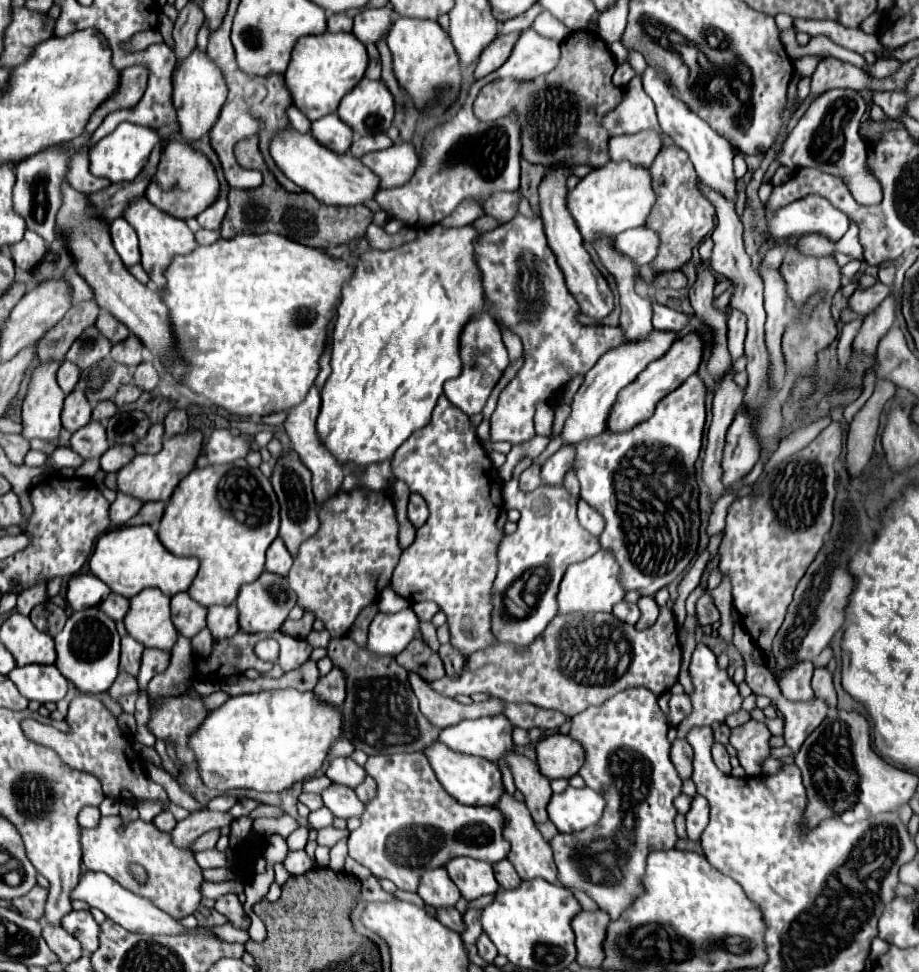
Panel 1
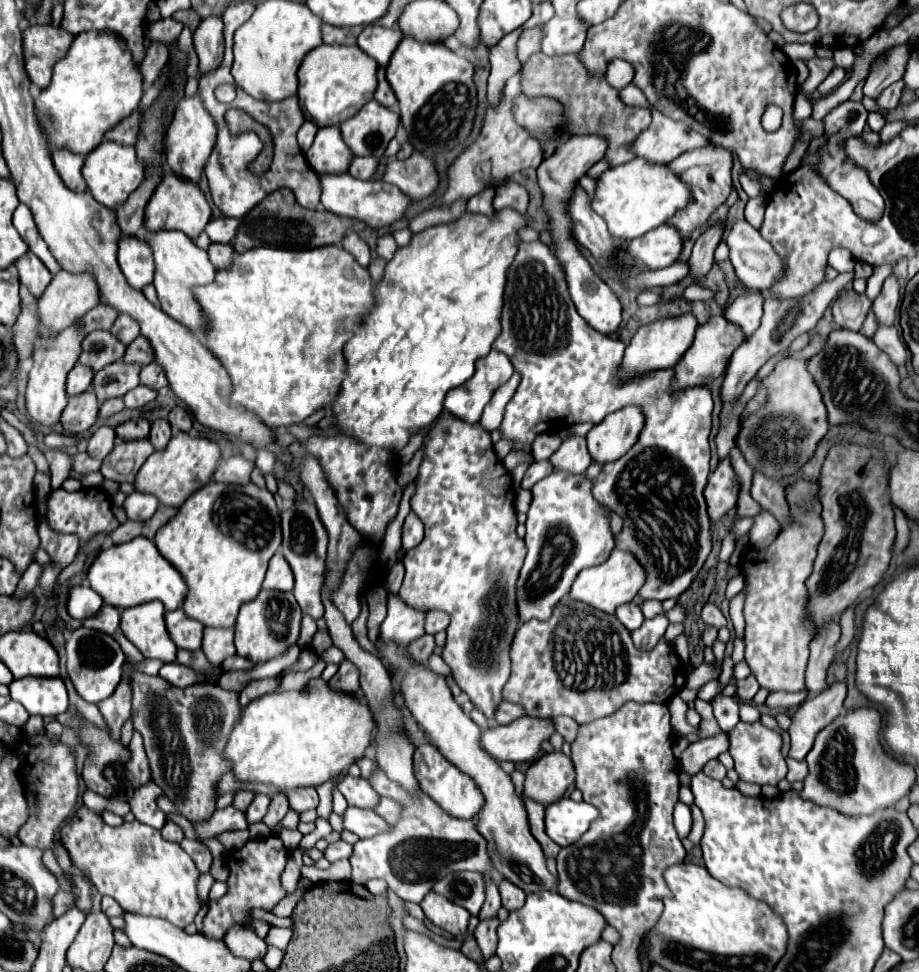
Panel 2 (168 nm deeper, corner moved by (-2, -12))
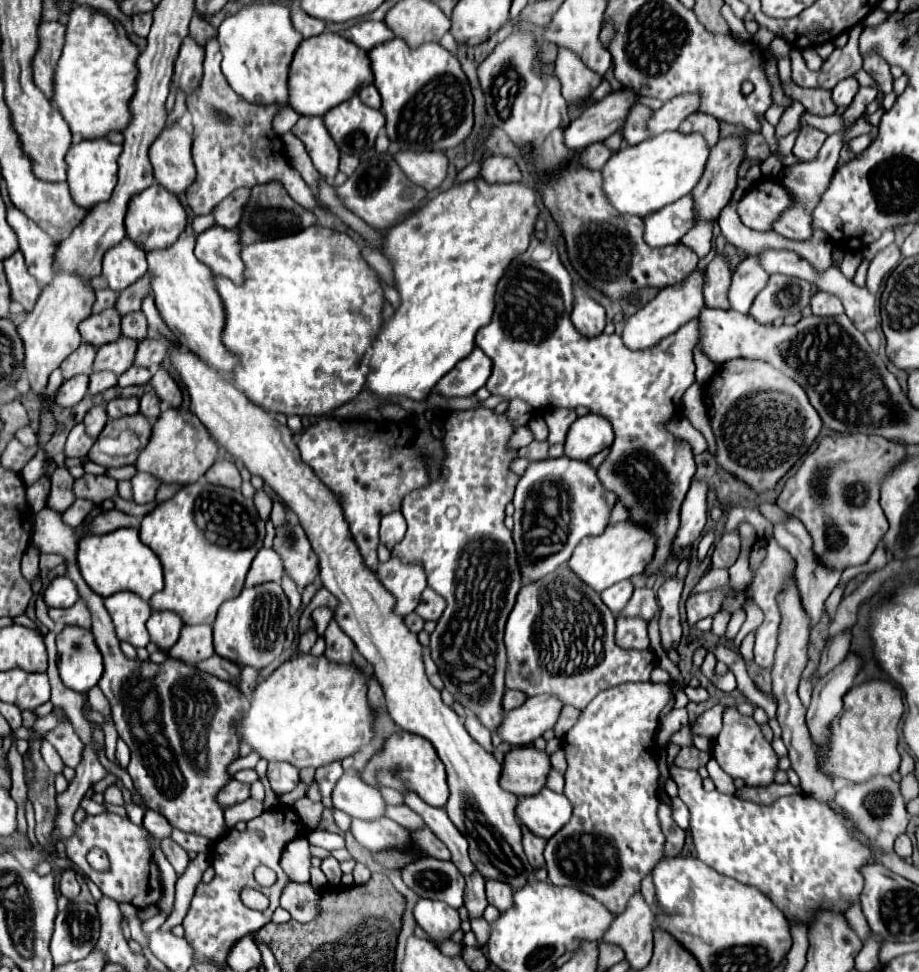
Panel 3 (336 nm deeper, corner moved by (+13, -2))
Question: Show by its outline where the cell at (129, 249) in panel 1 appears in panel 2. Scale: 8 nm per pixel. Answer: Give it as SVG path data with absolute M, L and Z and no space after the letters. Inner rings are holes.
M136 236L120 238L118 264L132 288L140 290L144 284L152 282L152 276L154 276L152 252L148 252L148 248L144 248L144 244L140 244L140 238L136 238Z

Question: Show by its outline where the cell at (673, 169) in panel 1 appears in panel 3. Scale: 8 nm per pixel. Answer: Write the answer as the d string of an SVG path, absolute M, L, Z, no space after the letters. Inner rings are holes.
M693 112L689 118L685 118L685 122L681 122L679 130L683 134L691 134L691 132L699 132L705 136L705 140L709 142L709 146L713 146L719 138L719 122L715 116L711 114L703 114L703 112Z

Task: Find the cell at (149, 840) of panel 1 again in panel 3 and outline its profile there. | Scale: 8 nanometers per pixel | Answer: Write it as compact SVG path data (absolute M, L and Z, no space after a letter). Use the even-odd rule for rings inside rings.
M99 814L99 816L87 816L83 824L77 826L75 836L71 836L67 842L67 856L75 862L75 866L85 872L105 896L115 898L117 902L133 904L135 908L147 908L151 904L157 904L161 898L161 870L153 860L153 850L147 840L147 830L141 826L135 826L129 818L121 818L117 814ZM91 848L105 850L109 858L109 870L97 872L87 864L87 854Z

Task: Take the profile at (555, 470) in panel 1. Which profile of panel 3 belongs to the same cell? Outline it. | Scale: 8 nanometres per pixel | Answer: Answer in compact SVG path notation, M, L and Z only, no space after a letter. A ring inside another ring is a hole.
M555 408L545 416L545 422L549 426L549 444L557 444L565 440L569 426L575 422L577 414L573 408Z

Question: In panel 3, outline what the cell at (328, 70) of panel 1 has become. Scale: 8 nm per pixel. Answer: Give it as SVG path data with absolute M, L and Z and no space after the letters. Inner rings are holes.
M323 32L319 36L305 38L295 52L289 70L289 106L305 116L323 116L371 82L373 72L367 52L351 40L345 40L341 34Z

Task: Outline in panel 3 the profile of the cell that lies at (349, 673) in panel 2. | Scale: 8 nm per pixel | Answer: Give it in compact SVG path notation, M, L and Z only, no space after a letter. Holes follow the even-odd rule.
M331 620L325 630L325 642L327 642L325 656L329 660L333 660L333 662L351 662L353 660L353 654L355 654L353 640L337 626L335 620Z

